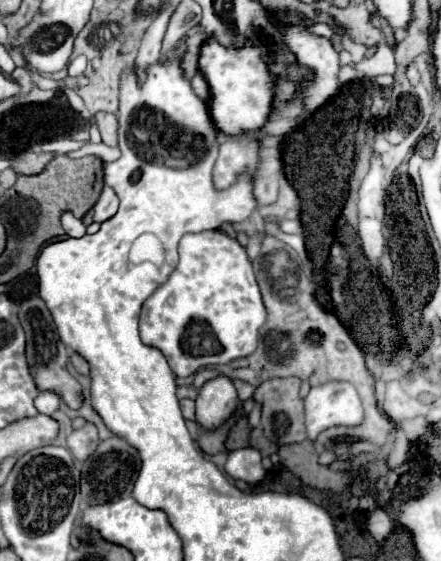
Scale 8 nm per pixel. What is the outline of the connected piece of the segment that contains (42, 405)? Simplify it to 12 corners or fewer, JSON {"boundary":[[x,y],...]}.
{"boundary":[[39,392],[35,408],[51,416],[59,408],[59,396]]}

